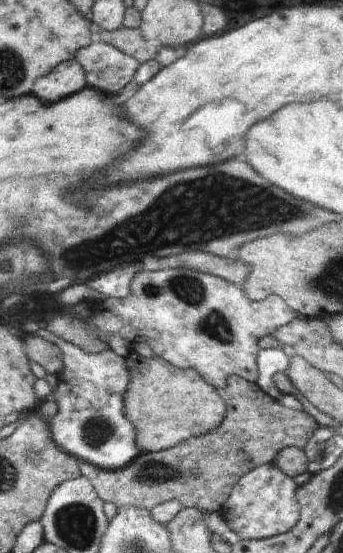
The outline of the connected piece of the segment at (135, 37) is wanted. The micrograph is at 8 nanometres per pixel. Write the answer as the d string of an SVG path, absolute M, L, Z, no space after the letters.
M124 25L115 32L102 30L98 36L121 53L135 58L139 64L155 59L161 48L157 42L144 40L139 29L125 28Z

